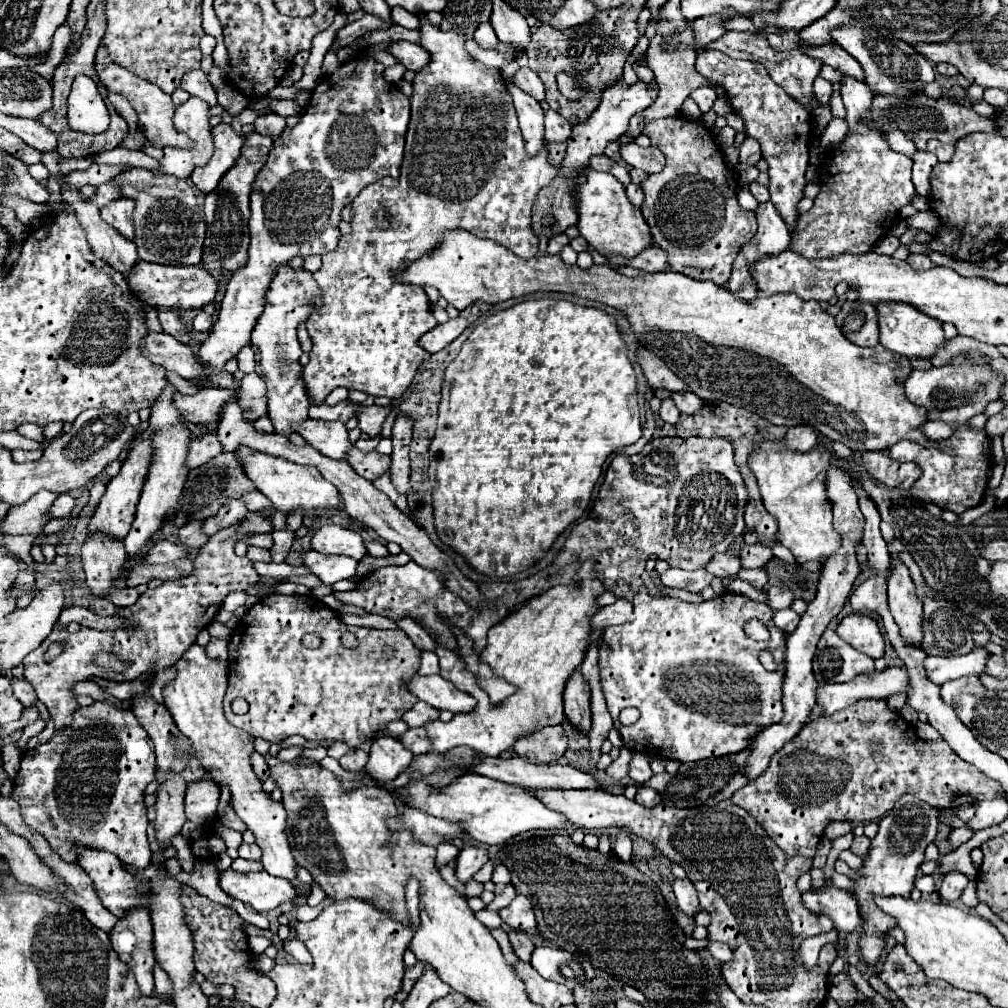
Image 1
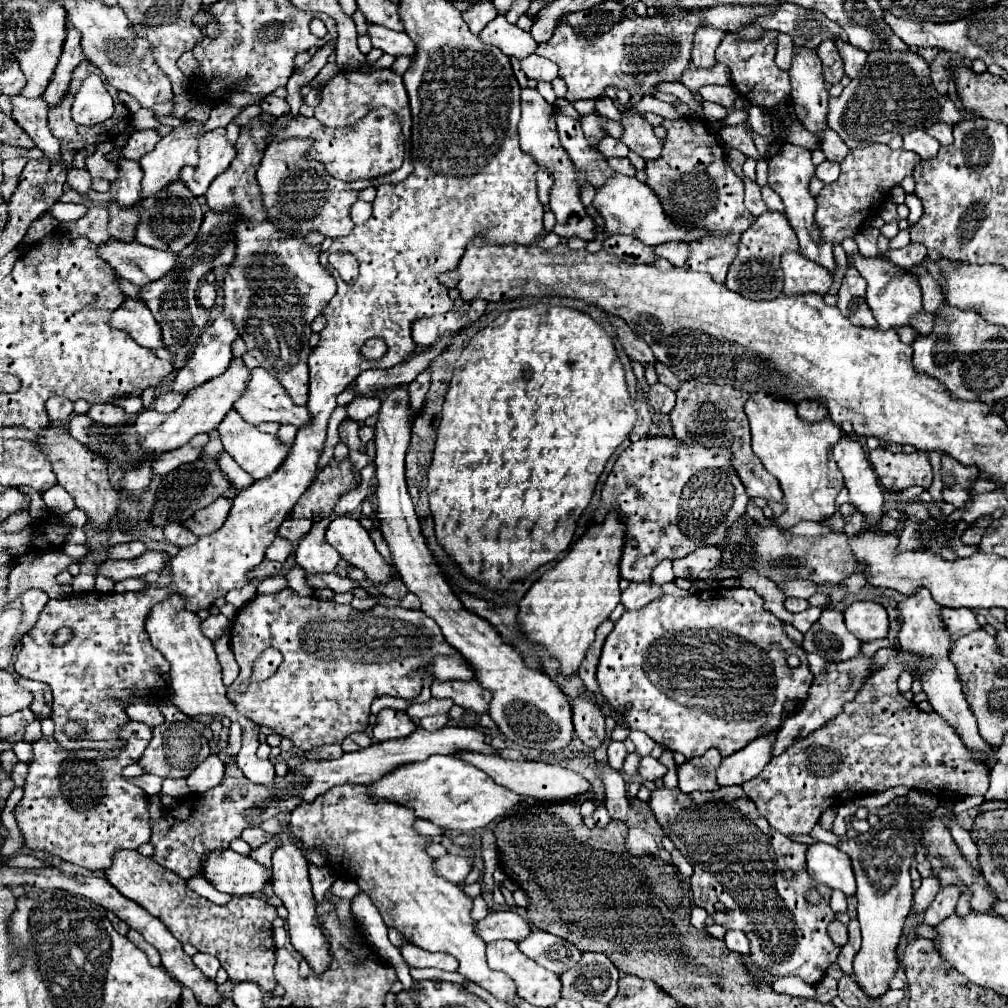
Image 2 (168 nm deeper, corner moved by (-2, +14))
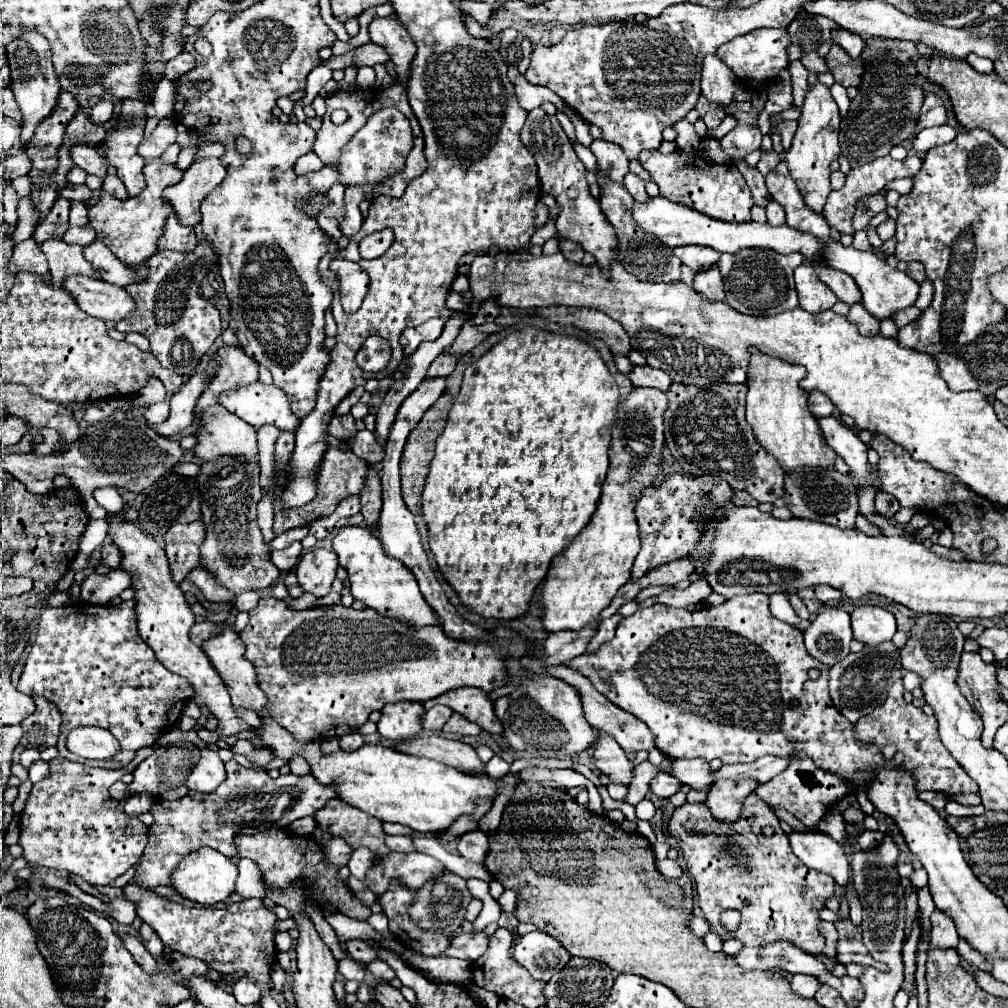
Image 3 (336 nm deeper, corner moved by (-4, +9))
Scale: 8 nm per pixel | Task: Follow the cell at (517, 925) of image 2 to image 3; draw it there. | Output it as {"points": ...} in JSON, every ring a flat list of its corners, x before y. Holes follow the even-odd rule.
{"points":[[491,923,487,929,481,933,459,933,451,939,449,947,441,953,443,957,457,957,457,959,467,959,467,961,477,961,481,953,485,953,487,943,489,943,489,933,497,929,497,923]]}

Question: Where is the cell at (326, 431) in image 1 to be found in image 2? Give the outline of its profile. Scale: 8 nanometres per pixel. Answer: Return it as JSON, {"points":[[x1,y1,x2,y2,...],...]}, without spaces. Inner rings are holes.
{"points":[[263,368,251,370,251,380,243,396,235,402,235,410,255,426,261,422,279,422,303,428,311,422,307,406,293,404,285,388]]}

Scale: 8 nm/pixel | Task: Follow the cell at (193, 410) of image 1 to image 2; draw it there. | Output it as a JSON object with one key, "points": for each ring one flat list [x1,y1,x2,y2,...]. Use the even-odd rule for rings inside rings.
{"points":[[169,390,169,392,163,392,155,398,155,404,153,408,159,410,159,412,171,412,175,408,181,406,181,400,185,398,183,392,175,392,175,390]]}

